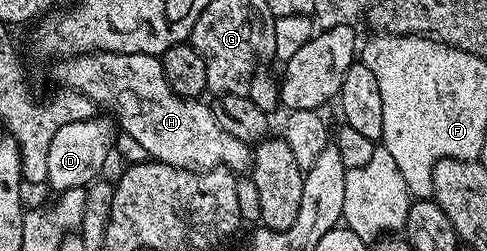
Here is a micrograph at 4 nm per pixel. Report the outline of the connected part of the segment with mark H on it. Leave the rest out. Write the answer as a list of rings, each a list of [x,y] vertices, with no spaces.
[[[77,53],[56,60],[55,77],[60,86],[84,93],[100,110],[113,118],[123,133],[127,132],[148,158],[173,167],[196,171],[223,165],[239,175],[250,170],[252,146],[233,139],[217,123],[210,104],[190,97],[179,97],[165,79],[162,60],[153,53]]]

